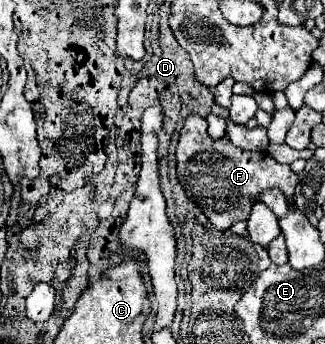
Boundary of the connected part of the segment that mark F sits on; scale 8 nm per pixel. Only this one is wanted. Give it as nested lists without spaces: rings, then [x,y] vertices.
[[[189,115],[177,143],[177,177],[187,197],[207,215],[219,231],[237,221],[247,221],[257,197],[267,189],[279,189],[287,203],[293,205],[297,175],[289,165],[277,163],[267,151],[245,151],[235,147],[229,137],[219,141],[207,135],[207,121],[201,115]]]

